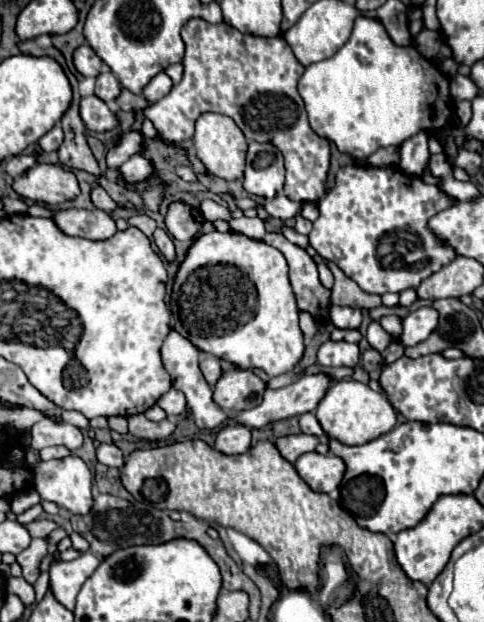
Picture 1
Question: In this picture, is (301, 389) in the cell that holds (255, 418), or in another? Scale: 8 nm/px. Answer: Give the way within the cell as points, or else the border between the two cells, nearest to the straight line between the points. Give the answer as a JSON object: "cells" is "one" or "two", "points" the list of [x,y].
{"cells":"one","points":[[276,397]]}

